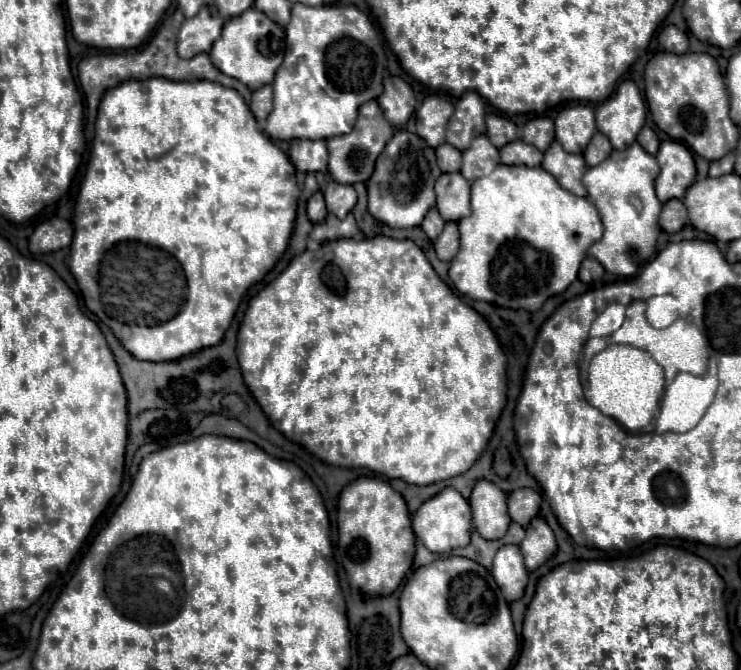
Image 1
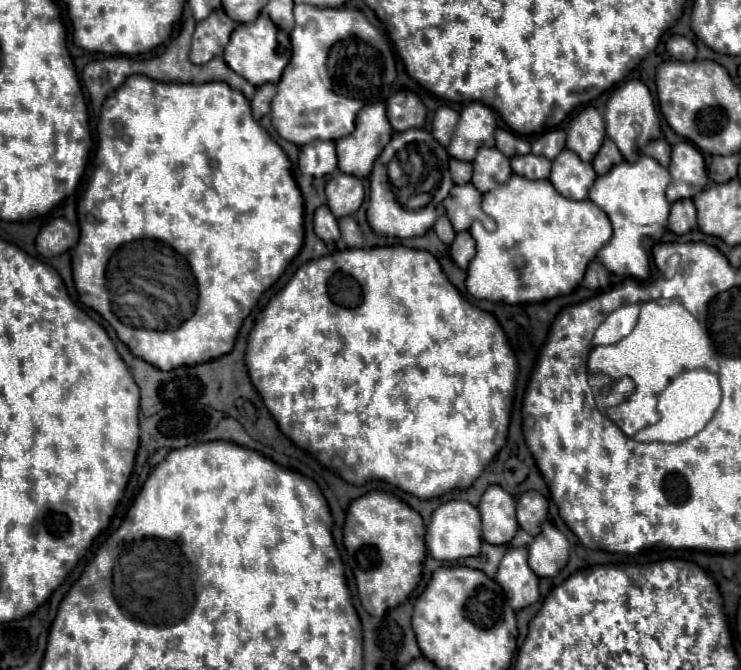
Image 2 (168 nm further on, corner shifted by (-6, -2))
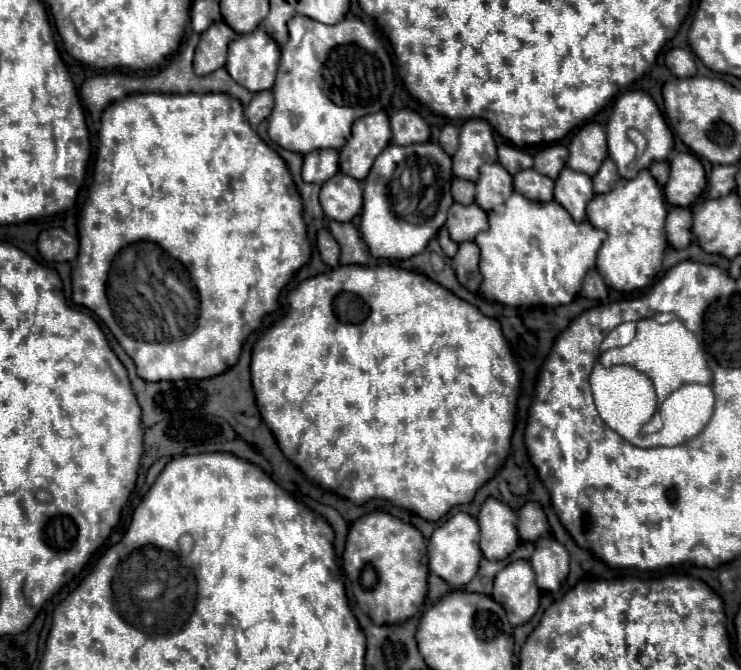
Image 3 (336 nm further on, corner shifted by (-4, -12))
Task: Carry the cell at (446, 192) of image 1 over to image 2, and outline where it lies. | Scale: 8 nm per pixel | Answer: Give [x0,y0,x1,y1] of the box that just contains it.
[443,182,487,232]

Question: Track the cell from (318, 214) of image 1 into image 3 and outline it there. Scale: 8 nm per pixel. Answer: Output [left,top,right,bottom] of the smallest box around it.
[317,228,339,268]

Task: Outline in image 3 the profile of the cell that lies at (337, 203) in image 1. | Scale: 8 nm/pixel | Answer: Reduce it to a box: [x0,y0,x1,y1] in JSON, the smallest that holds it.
[319,172,363,222]

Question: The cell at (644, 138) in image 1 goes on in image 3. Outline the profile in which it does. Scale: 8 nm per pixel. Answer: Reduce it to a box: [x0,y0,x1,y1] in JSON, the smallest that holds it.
[649,162,669,186]

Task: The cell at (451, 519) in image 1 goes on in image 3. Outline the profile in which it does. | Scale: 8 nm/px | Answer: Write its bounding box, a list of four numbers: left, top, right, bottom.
[429,512,481,588]

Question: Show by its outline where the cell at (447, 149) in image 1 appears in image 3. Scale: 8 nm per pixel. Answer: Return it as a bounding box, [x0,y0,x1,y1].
[451,178,475,204]

